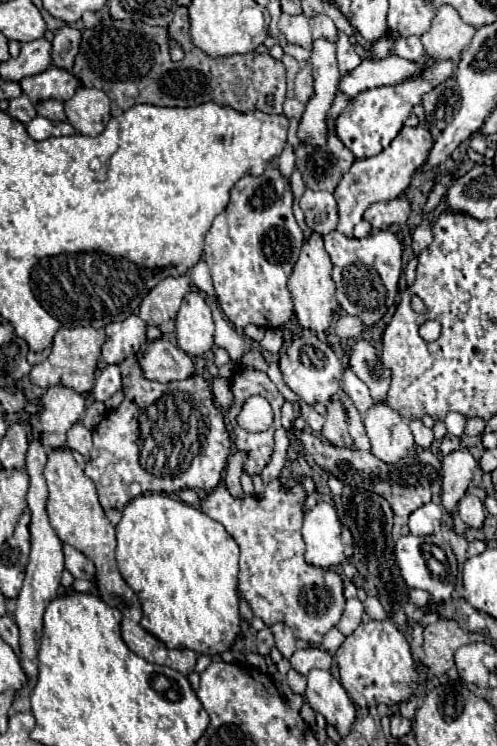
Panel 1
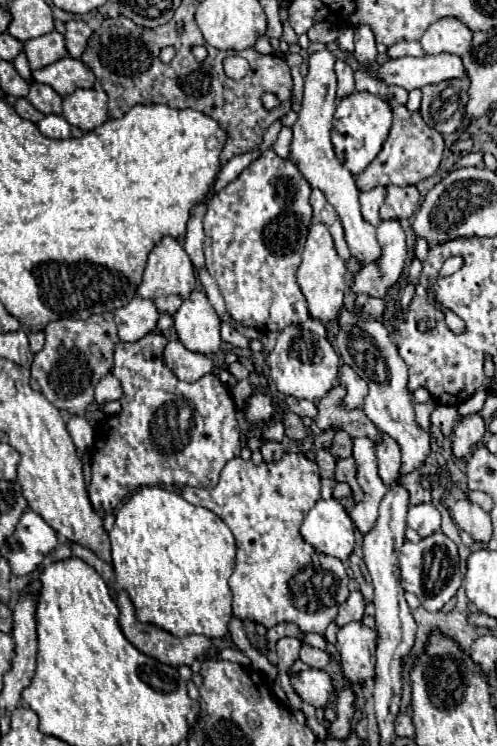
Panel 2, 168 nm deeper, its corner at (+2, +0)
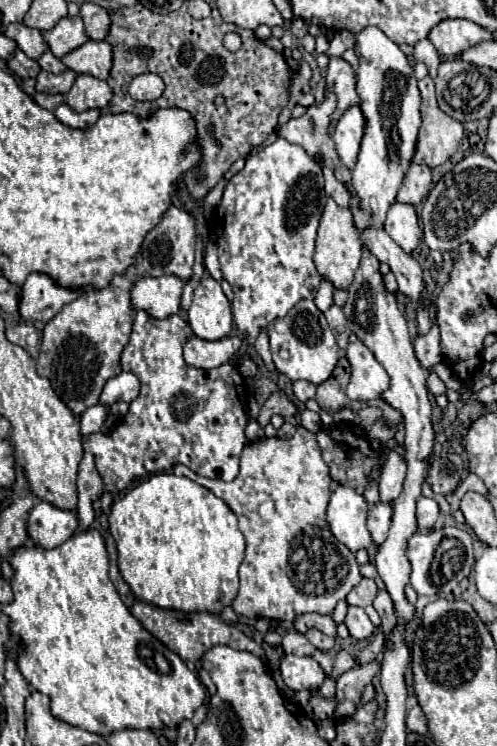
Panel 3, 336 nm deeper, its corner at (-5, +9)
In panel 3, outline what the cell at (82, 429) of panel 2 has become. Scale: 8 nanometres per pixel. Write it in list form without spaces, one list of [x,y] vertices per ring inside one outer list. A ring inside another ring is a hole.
[[[95,404],[95,406],[87,408],[79,416],[79,420],[81,420],[81,434],[83,436],[91,436],[91,434],[99,432],[101,426],[103,426],[103,422],[105,422],[105,418],[107,418],[107,412],[109,410],[105,406],[101,406],[101,404]]]

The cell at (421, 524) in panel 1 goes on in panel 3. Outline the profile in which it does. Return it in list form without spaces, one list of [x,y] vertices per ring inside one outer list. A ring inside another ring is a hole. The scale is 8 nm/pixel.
[[[421,496],[417,500],[417,522],[419,528],[431,528],[439,518],[439,504],[433,498]]]

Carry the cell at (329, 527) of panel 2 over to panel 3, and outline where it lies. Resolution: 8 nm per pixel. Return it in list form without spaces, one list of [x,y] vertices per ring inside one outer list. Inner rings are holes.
[[[339,486],[327,504],[325,520],[331,534],[343,542],[351,552],[369,548],[373,544],[371,534],[365,526],[369,504],[359,492],[349,486]]]

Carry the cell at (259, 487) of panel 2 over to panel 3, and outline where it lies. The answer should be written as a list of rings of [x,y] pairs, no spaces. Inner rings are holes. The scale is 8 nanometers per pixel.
[[[299,426],[297,432],[295,432],[295,436],[289,438],[289,440],[285,440],[285,438],[261,438],[261,440],[249,442],[249,444],[243,448],[243,454],[241,454],[241,470],[239,470],[239,474],[237,474],[237,478],[235,478],[233,482],[203,478],[203,476],[199,476],[199,474],[191,472],[191,470],[189,470],[187,466],[183,466],[183,464],[177,464],[177,466],[173,468],[173,472],[175,472],[177,476],[185,476],[185,478],[189,478],[189,480],[193,480],[193,482],[197,482],[197,484],[201,484],[201,486],[205,486],[205,488],[209,488],[209,490],[211,490],[217,498],[221,498],[221,500],[235,512],[235,516],[239,518],[239,530],[241,530],[241,534],[243,534],[245,540],[247,540],[245,558],[243,558],[243,562],[241,562],[241,566],[239,566],[241,586],[239,586],[237,598],[235,598],[233,604],[231,604],[231,608],[233,608],[239,616],[247,616],[247,618],[255,618],[255,620],[259,620],[259,618],[271,620],[271,618],[273,618],[273,620],[281,620],[281,622],[285,622],[285,620],[291,622],[295,616],[301,616],[301,614],[307,614],[307,612],[331,614],[333,608],[335,608],[335,604],[337,604],[339,600],[343,600],[343,598],[351,592],[351,588],[353,588],[355,584],[359,584],[359,580],[363,578],[363,576],[359,574],[359,566],[357,566],[357,562],[355,562],[355,554],[353,554],[345,544],[339,544],[339,542],[331,536],[331,532],[329,532],[329,528],[327,528],[325,508],[327,508],[327,500],[329,500],[329,494],[331,494],[331,490],[329,490],[331,476],[329,476],[327,464],[325,464],[323,458],[321,458],[321,448],[319,448],[319,444],[317,444],[315,434],[311,434],[311,432],[305,430],[303,426]]]

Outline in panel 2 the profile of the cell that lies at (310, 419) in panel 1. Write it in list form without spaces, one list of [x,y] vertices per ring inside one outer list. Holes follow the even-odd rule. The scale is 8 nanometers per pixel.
[[[288,397],[288,403],[286,403],[288,407],[290,407],[290,411],[294,411],[296,415],[300,415],[300,417],[304,417],[304,415],[308,415],[308,417],[316,417],[316,403],[312,403],[312,401],[306,401],[306,399],[296,399],[296,397]]]

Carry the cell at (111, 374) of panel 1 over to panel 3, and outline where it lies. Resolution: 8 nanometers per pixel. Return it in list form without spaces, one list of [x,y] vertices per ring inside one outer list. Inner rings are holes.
[[[121,372],[115,378],[107,380],[101,393],[99,402],[105,406],[111,406],[117,400],[131,402],[139,394],[139,380],[131,372]]]

